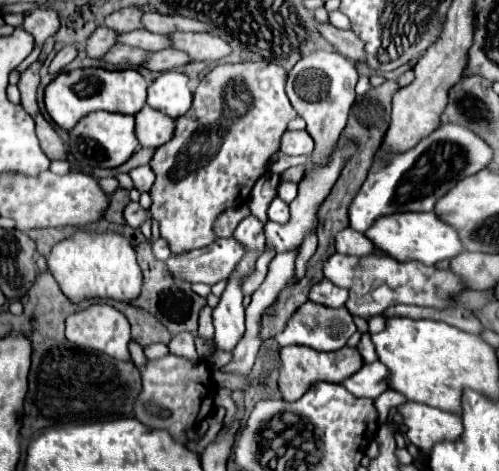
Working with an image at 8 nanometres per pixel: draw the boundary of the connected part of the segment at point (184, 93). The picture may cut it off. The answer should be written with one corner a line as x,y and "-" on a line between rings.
176,70
160,74
148,86
148,106
178,118
188,112
192,104
192,92
188,88
188,76

